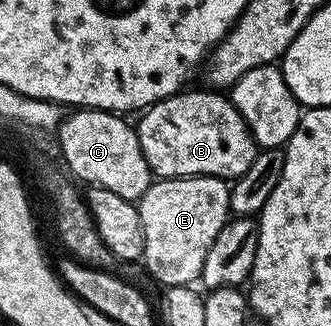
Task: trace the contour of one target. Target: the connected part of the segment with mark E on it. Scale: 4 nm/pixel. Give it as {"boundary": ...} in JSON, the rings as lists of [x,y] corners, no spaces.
{"boundary":[[[168,177],[155,180],[148,187],[148,191],[144,191],[142,198],[136,202],[139,211],[139,221],[142,224],[143,231],[143,253],[141,255],[141,260],[144,262],[144,267],[155,282],[159,281],[162,287],[169,287],[171,285],[193,286],[195,282],[201,278],[204,259],[208,259],[208,251],[212,247],[212,243],[216,243],[216,235],[220,235],[220,231],[226,226],[226,222],[231,216],[230,191],[231,186],[220,177]]]}

